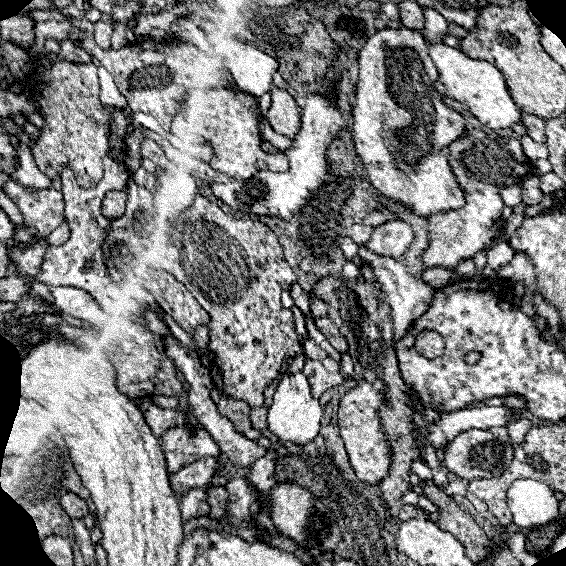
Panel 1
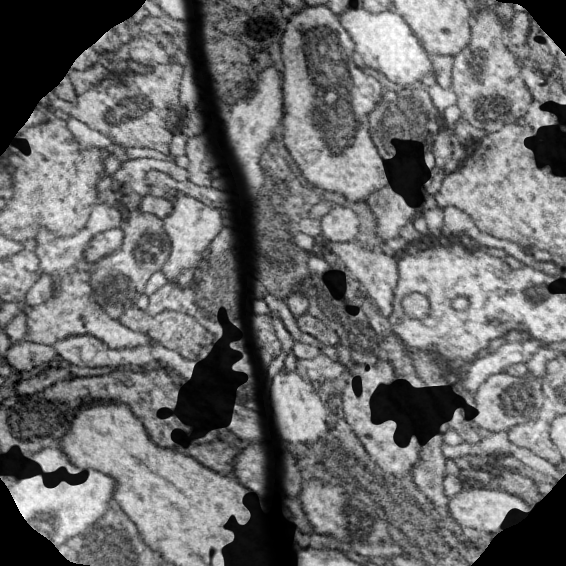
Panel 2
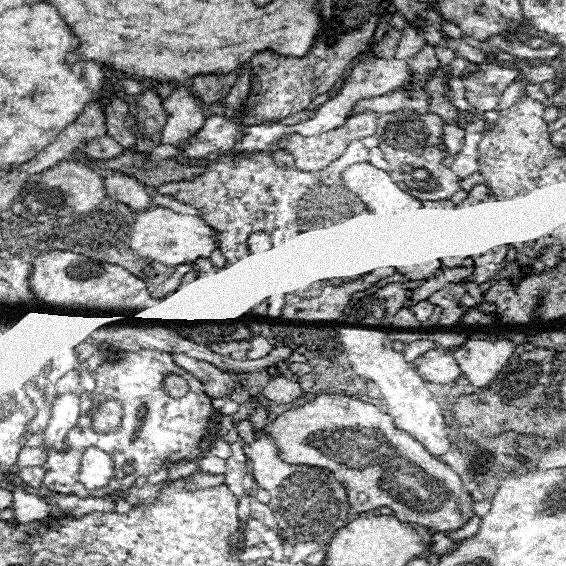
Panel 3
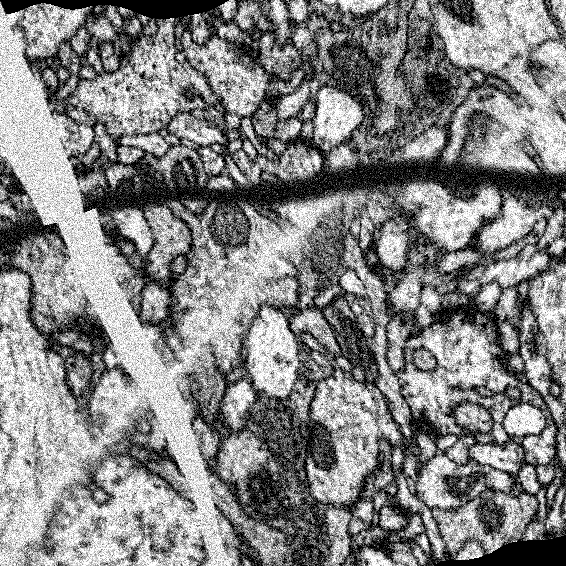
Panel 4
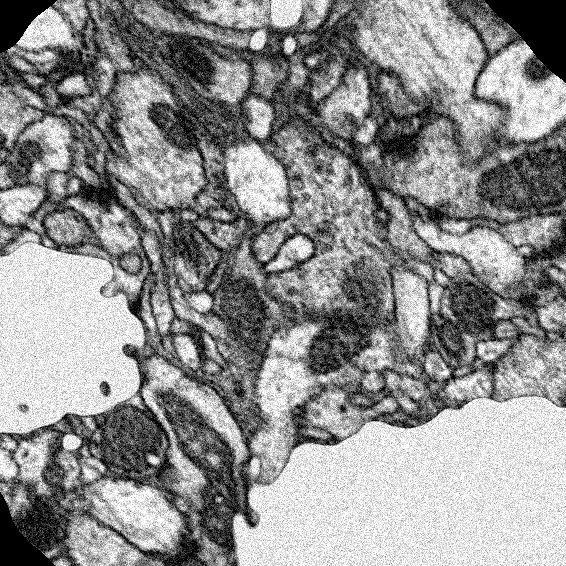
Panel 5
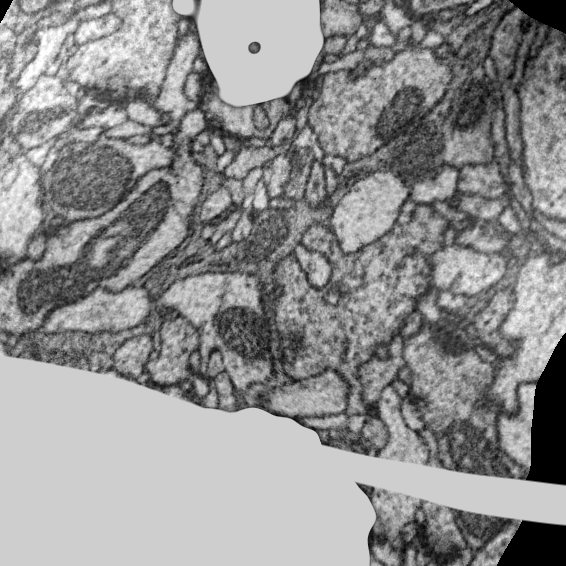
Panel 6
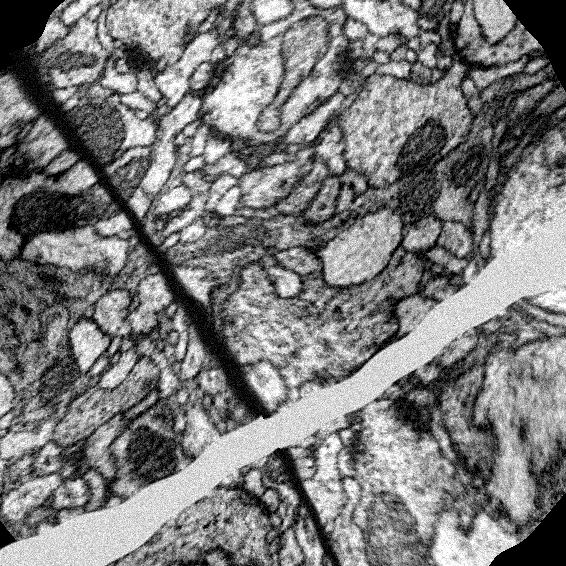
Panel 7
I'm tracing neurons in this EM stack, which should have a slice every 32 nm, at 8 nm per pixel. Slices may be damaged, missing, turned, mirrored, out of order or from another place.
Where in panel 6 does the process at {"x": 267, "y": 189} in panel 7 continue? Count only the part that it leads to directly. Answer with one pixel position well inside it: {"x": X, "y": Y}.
{"x": 275, "y": 176}

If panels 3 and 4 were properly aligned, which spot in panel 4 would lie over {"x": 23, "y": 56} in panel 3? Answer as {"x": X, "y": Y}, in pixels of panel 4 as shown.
{"x": 108, "y": 546}

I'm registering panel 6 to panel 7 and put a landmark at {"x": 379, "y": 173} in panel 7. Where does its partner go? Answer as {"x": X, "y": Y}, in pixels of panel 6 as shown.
{"x": 356, "y": 149}

